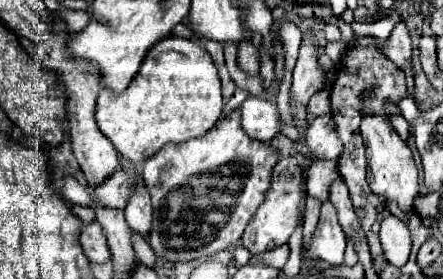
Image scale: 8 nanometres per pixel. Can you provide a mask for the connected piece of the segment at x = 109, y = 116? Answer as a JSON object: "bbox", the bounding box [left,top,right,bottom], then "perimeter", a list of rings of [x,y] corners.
{"bbox":[95,36,221,164],"perimeter":[[[167,36],[151,48],[129,88],[121,94],[113,94],[109,88],[99,92],[95,118],[99,130],[113,142],[123,160],[143,164],[167,142],[205,136],[217,124],[221,112],[221,80],[209,52],[197,42]]]}

